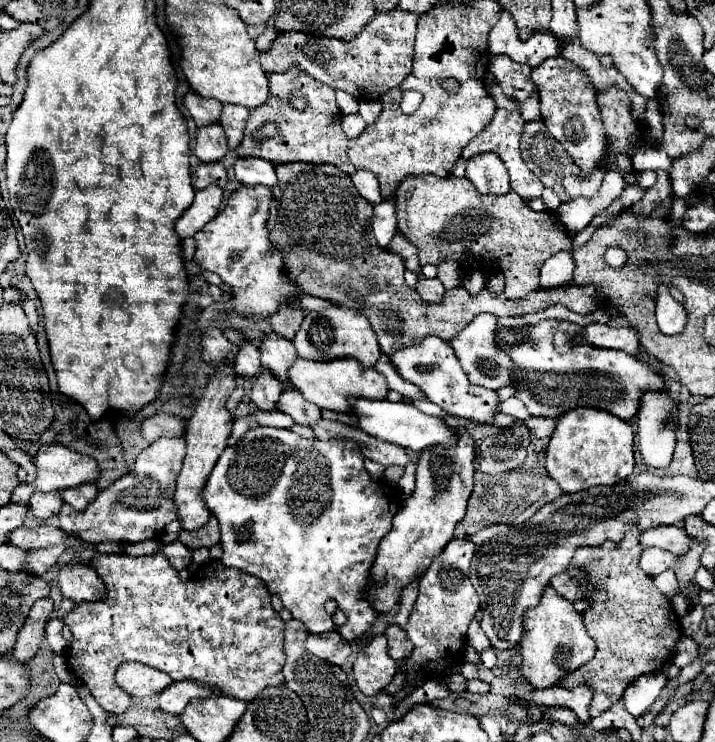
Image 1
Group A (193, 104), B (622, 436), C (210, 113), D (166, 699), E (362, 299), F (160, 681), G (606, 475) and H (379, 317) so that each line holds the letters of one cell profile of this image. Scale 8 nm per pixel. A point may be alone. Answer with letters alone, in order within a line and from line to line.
A C
B G
D
E H
F

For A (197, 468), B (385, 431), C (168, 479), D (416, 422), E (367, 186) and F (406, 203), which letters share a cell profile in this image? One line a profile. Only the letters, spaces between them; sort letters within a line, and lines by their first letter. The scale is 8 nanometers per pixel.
A
B D
C
E
F

